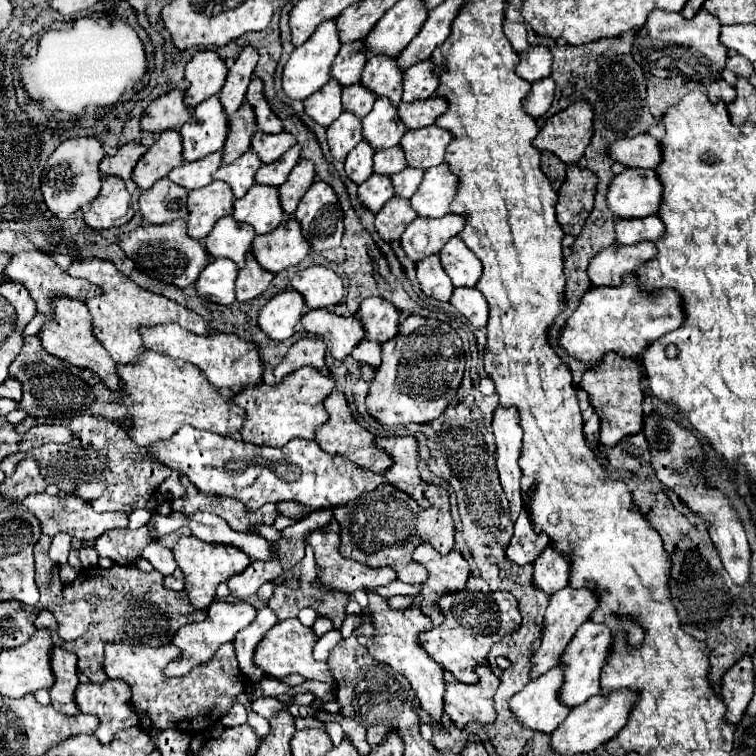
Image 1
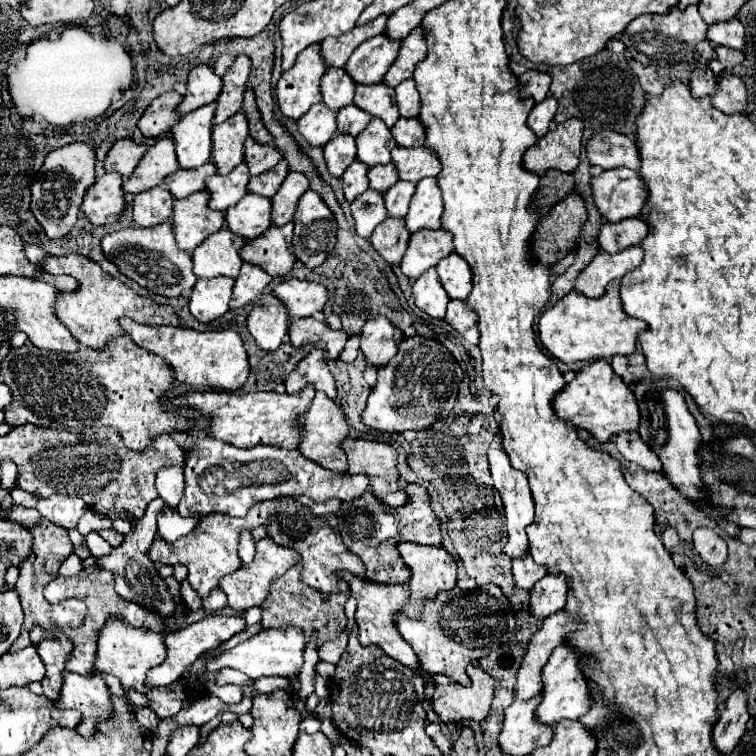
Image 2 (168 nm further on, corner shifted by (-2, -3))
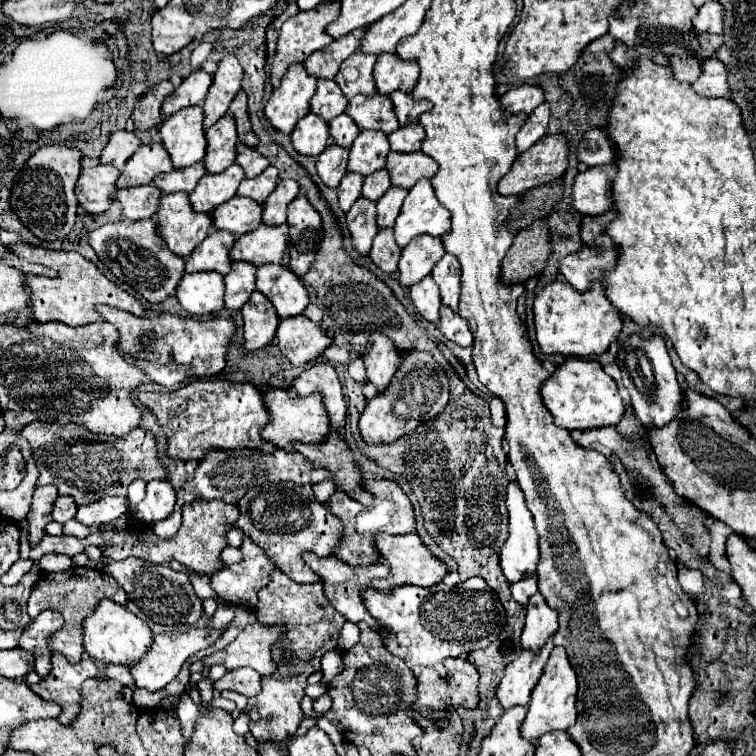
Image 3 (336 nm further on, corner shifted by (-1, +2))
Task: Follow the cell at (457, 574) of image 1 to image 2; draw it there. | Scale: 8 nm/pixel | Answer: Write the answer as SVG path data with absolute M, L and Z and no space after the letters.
M400 542L398 552L404 560L404 564L410 568L410 596L408 604L404 606L404 614L410 618L418 618L422 614L422 606L426 598L434 598L440 590L452 590L456 586L456 560L444 550L436 546L420 546L420 544L410 544L410 542Z

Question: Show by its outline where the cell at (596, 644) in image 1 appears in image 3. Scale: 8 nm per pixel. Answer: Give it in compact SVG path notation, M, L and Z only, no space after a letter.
M555 647L549 655L549 661L545 665L545 671L543 671L539 683L535 685L535 689L531 693L529 713L527 713L523 727L521 727L523 737L529 741L537 741L541 735L545 735L549 731L555 731L555 729L567 731L569 725L573 725L573 721L577 719L575 693L577 693L577 675L575 675L575 671L567 659L565 649Z

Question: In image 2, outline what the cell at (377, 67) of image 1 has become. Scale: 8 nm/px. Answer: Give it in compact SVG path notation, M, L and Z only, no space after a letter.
M384 82L376 86L356 86L354 106L368 112L372 118L380 118L388 128L392 128L398 120L394 90L388 88Z

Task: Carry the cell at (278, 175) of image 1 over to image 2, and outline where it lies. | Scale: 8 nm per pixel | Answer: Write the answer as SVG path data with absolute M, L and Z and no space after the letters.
M280 160L272 170L258 174L258 176L252 176L248 182L248 192L254 192L264 198L272 198L278 192L280 184L284 182L286 174L288 174L288 162Z

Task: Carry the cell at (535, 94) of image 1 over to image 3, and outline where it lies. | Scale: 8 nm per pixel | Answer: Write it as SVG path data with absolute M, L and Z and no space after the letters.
M541 103L537 109L529 113L529 119L517 133L517 149L519 153L527 151L533 143L537 143L545 133L547 133L547 123L549 123L549 105Z

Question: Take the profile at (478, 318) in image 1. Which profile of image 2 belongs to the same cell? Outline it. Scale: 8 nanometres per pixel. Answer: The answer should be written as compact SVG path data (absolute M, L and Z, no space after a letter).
M450 300L444 320L470 344L478 344L478 316L466 306L464 300Z

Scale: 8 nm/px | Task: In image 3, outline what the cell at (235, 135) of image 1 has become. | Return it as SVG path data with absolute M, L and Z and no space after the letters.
M231 115L221 117L217 125L207 129L207 153L203 163L209 173L221 173L235 163L237 157L237 125Z

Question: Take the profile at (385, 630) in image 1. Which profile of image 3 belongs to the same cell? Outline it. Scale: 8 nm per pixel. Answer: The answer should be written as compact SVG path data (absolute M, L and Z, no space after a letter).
M303 553L303 557L305 557L305 563L307 563L317 575L323 577L325 593L327 593L331 605L333 605L347 621L351 621L351 623L355 623L355 625L367 623L367 625L373 627L377 633L381 633L381 637L389 637L389 631L387 631L383 625L379 625L377 621L373 621L373 617L369 615L369 611L367 611L365 605L363 605L363 597L361 597L361 591L363 591L365 587L369 587L373 579L383 579L383 577L389 575L389 567L387 567L387 565L381 563L381 565L371 565L371 567L365 567L365 569L359 569L359 567L353 569L353 567L345 565L345 563L343 563L341 559L337 559L337 557L317 557L317 555L313 555L313 553Z

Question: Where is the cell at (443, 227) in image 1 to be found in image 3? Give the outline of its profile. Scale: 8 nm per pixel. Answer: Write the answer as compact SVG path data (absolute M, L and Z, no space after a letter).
M417 235L413 241L403 249L399 261L399 283L405 287L415 285L425 275L431 273L433 265L445 255L445 247L441 237L431 235Z

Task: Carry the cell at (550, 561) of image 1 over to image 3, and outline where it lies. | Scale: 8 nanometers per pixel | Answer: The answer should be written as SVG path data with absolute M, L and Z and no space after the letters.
M541 593L529 597L527 619L521 635L525 649L539 649L551 633L557 631L557 609L551 609Z

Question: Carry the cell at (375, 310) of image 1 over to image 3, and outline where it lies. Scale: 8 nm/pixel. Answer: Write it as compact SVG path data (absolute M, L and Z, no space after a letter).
M373 331L369 349L365 349L365 353L363 353L363 361L367 367L367 379L371 383L375 383L375 387L379 391L383 391L389 385L393 373L397 371L399 359L401 359L401 355L399 355L399 349L395 347L395 343L385 333Z

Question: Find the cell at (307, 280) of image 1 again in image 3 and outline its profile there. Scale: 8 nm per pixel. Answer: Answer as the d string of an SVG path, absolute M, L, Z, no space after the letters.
M261 265L257 269L257 291L275 305L281 319L301 315L311 303L303 281L281 265Z

